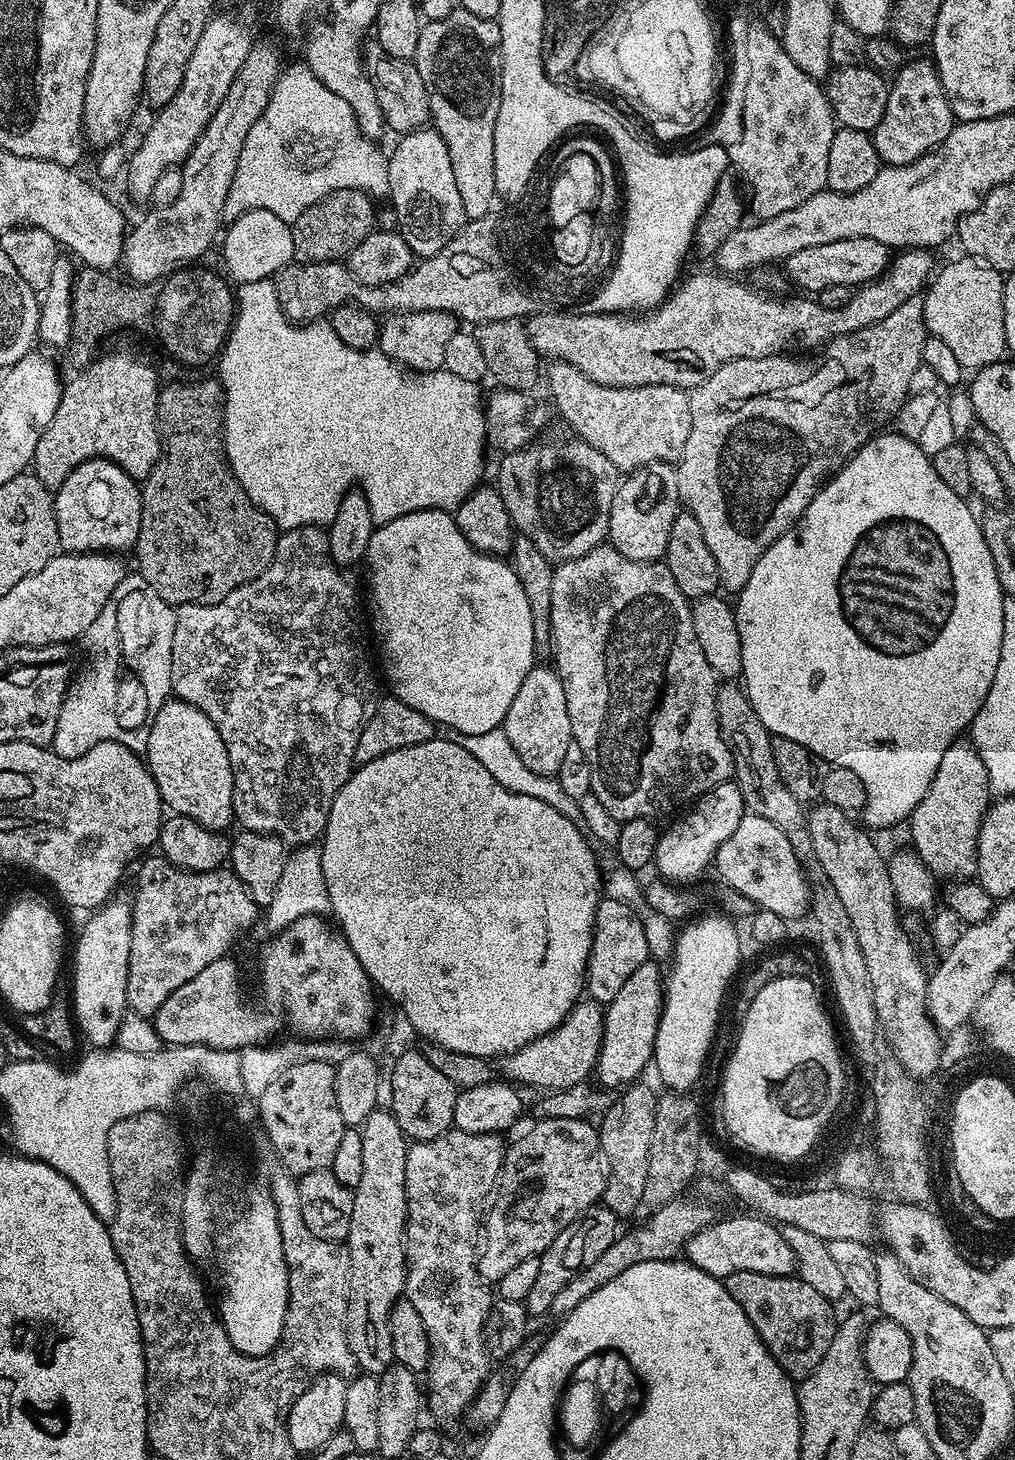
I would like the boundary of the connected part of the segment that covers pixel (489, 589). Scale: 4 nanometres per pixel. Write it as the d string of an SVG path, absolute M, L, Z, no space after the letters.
M431 508L402 514L402 518L394 518L390 522L373 527L366 557L367 564L368 596L372 599L373 610L376 611L372 616L372 628L376 631L377 642L380 643L380 660L384 663L384 676L392 687L391 695L406 702L406 706L414 706L414 710L429 716L433 725L453 728L462 734L486 734L501 727L510 710L510 702L514 702L514 694L518 694L518 686L522 686L526 674L530 674L538 659L534 626L530 618L530 602L526 602L526 590L522 582L518 582L518 574L514 574L511 563L498 556L487 556L470 542L466 542L451 511Z

